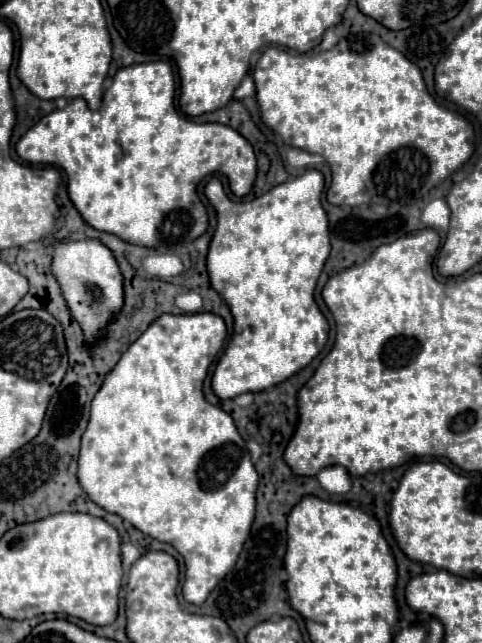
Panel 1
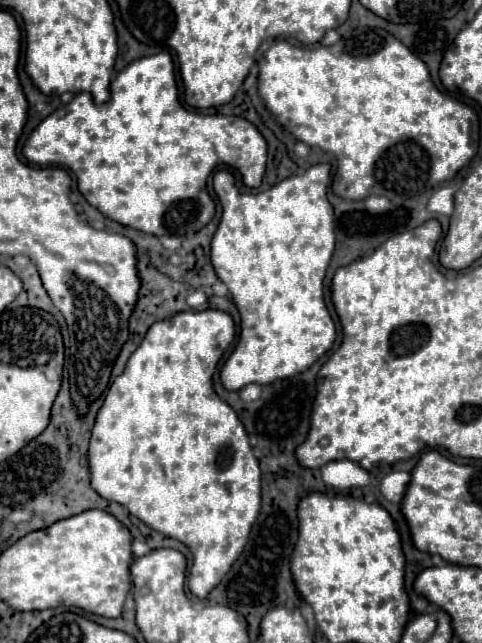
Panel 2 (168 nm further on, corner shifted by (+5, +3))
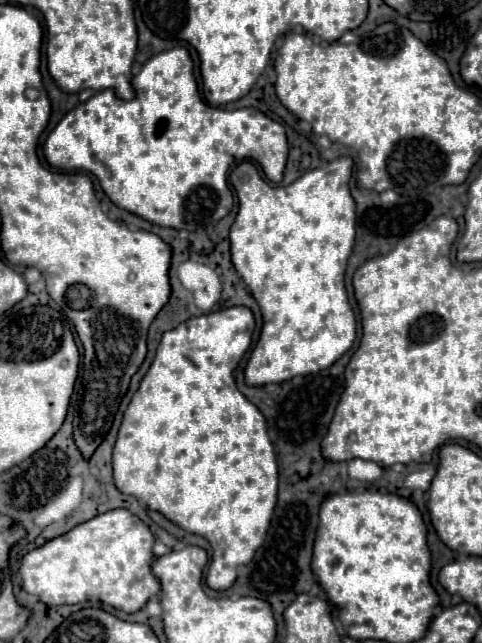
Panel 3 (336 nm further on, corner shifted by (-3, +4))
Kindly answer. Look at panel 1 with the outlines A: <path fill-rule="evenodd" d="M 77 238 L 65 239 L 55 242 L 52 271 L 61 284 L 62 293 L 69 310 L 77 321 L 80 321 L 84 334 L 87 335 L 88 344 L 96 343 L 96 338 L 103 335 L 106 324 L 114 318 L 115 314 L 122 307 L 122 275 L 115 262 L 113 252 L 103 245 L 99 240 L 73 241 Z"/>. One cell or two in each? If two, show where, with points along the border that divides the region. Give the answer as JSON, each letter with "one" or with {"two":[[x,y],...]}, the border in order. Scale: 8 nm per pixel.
{"A":"one"}

